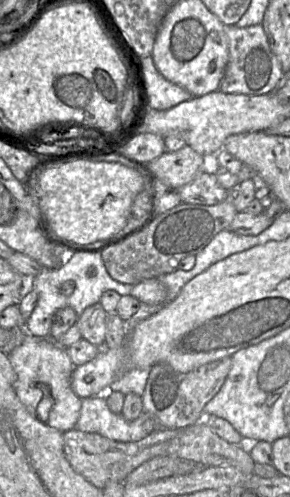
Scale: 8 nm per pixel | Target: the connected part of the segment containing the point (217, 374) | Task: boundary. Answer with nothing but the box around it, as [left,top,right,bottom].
[141,356,231,428]

